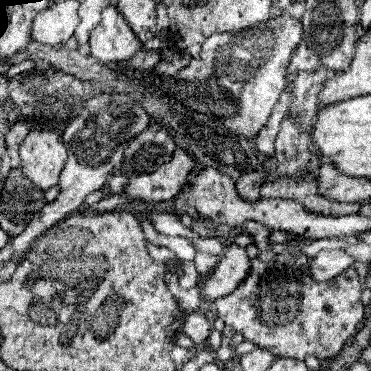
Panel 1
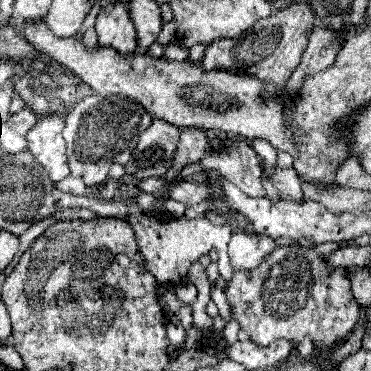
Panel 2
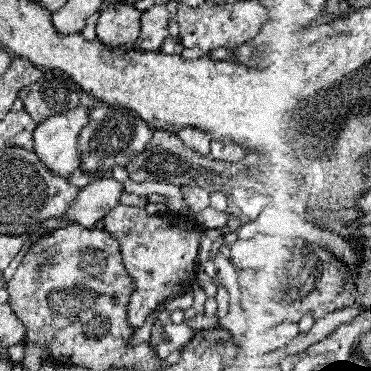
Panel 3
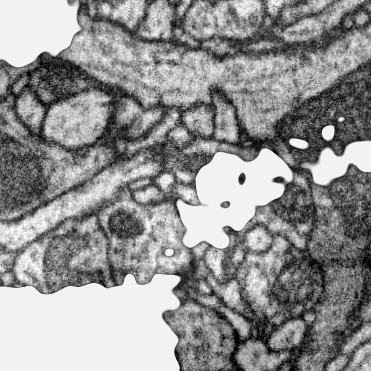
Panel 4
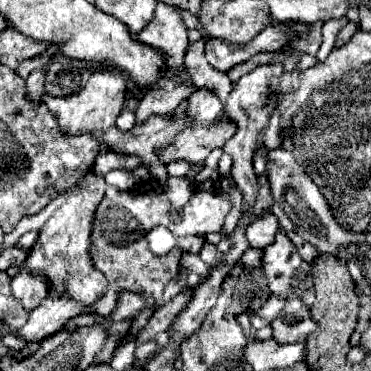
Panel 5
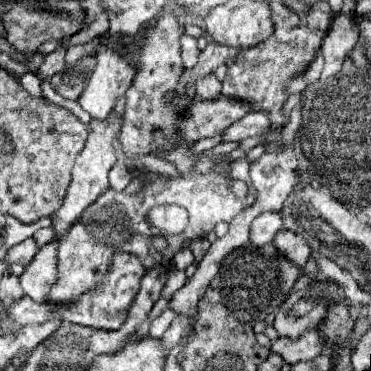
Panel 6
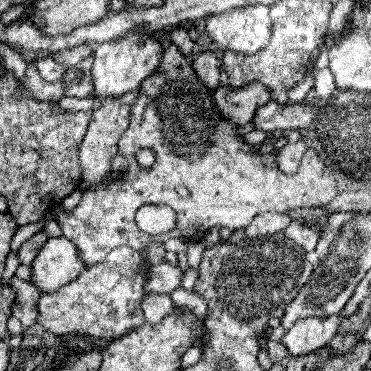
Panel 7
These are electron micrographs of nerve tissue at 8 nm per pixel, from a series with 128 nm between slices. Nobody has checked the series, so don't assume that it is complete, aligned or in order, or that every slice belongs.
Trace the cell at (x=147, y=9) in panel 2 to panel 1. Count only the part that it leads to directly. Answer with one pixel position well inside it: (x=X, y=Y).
(x=140, y=12)

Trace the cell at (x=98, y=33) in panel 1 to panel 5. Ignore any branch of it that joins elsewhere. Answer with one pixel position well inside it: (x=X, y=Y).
(x=134, y=2)

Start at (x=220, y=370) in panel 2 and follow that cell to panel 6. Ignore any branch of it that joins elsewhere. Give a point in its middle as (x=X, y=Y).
(x=294, y=351)

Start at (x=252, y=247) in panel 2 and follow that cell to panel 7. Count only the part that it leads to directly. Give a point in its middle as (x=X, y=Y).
(x=267, y=224)

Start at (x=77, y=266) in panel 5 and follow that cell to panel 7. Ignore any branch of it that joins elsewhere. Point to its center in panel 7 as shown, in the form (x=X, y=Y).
(x=99, y=147)

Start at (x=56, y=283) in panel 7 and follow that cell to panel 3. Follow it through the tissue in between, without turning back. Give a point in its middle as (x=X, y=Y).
(x=0, y=326)

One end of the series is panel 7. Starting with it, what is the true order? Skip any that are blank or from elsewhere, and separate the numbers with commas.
7, 6, 5, 4, 3, 2, 1

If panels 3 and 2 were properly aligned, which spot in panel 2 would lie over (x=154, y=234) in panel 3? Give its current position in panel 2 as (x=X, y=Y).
(x=155, y=226)

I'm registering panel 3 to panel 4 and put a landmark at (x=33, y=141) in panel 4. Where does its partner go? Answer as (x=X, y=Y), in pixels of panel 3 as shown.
(x=32, y=149)

